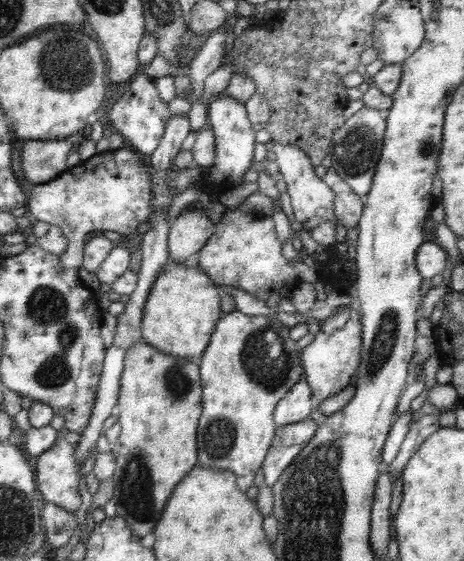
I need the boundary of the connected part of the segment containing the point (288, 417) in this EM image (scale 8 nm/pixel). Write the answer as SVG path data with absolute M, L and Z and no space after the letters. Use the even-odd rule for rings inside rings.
M302 378L277 402L274 422L278 426L294 424L309 418L315 401L309 384Z

